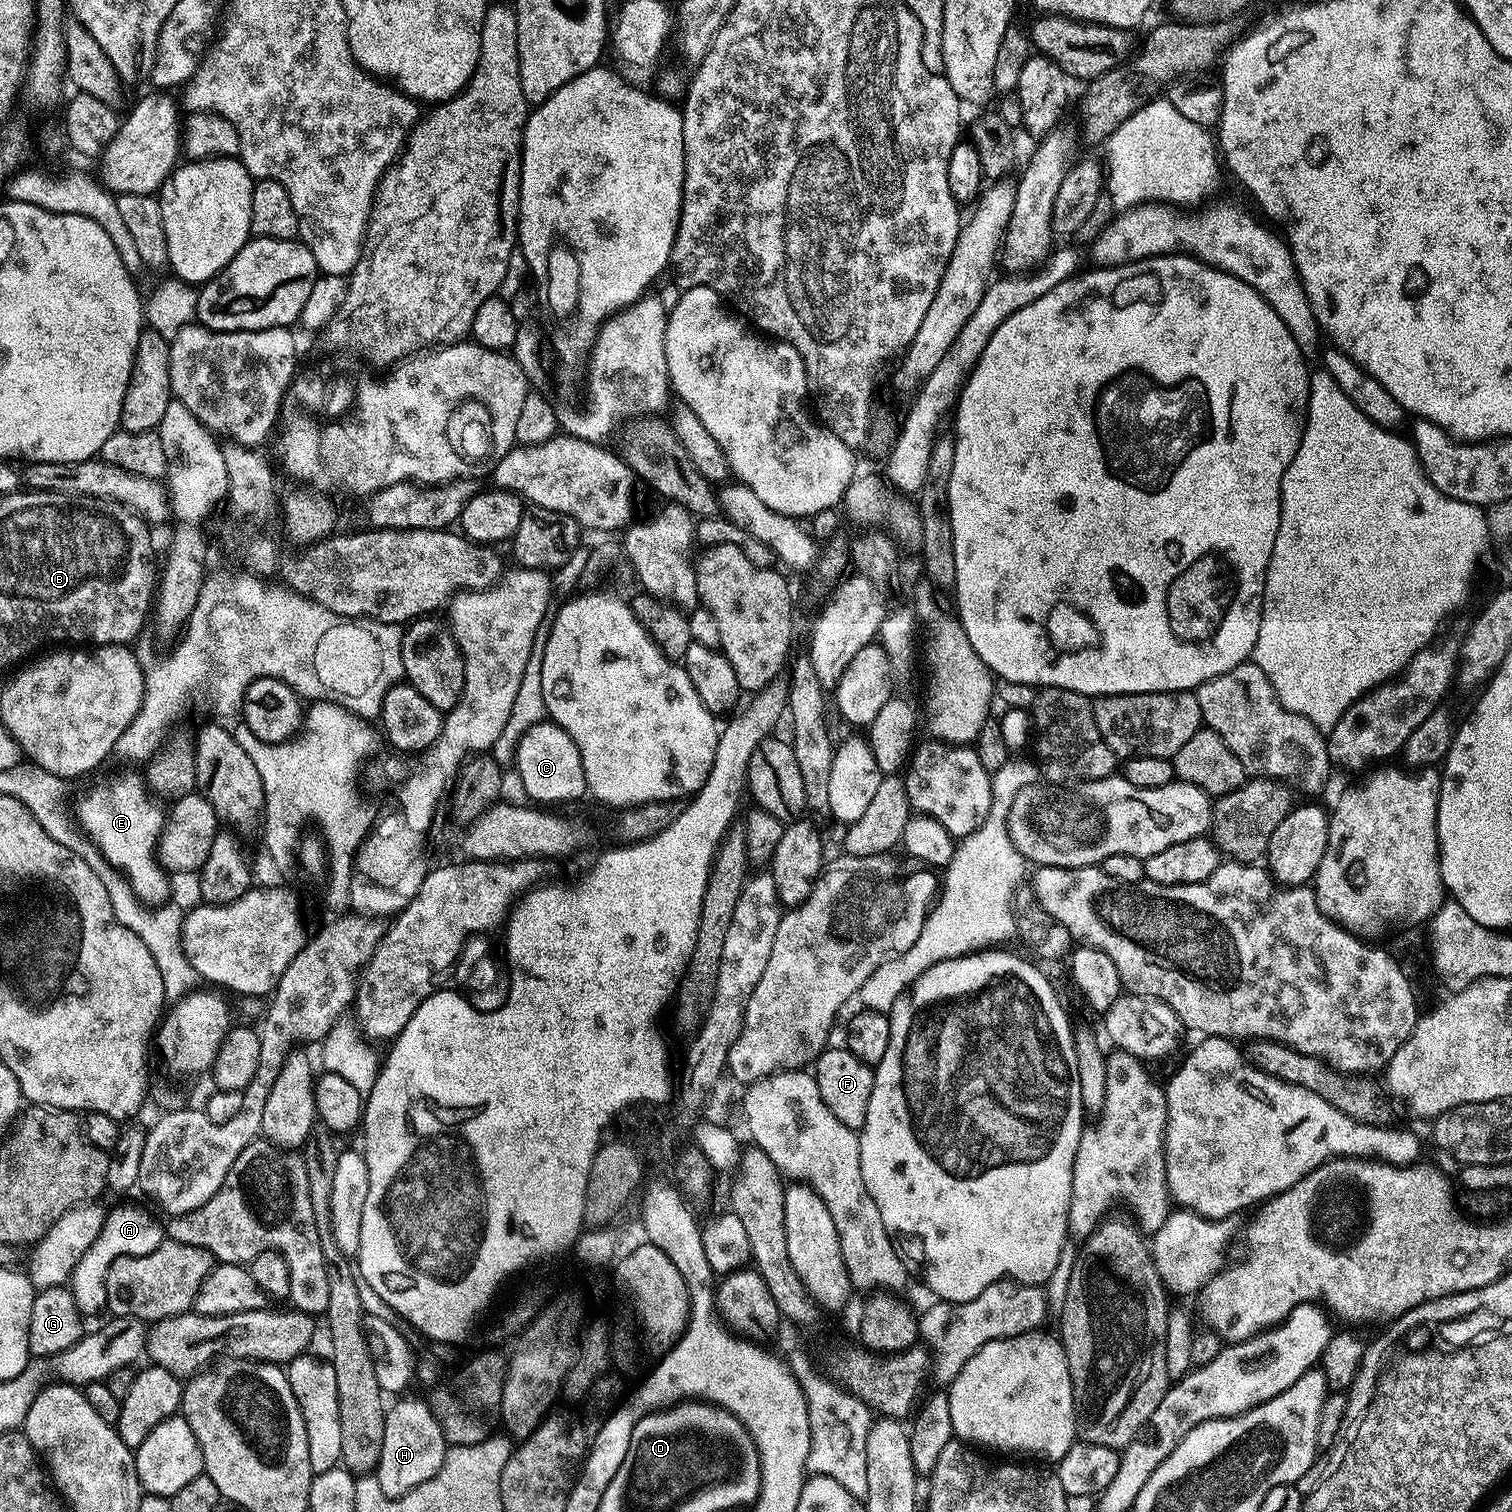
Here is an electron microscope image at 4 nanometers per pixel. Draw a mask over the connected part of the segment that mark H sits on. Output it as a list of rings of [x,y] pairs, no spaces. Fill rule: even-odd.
[[[427,1399],[400,1400],[393,1408],[391,1405],[385,1414],[381,1457],[374,1471],[378,1486],[382,1486],[382,1494],[393,1500],[402,1494],[410,1494],[414,1486],[422,1486],[422,1482],[434,1478],[434,1474],[442,1470],[444,1455],[449,1447],[442,1434],[442,1426],[432,1413],[432,1405]]]

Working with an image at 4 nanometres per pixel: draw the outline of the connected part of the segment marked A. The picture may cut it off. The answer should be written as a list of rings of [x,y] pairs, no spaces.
[[[122,1204],[110,1208],[106,1213],[103,1228],[99,1236],[84,1252],[71,1273],[70,1287],[74,1294],[75,1304],[79,1306],[81,1315],[90,1316],[107,1309],[106,1274],[115,1258],[124,1256],[142,1257],[150,1254],[166,1239],[166,1228],[148,1210],[134,1204]]]

